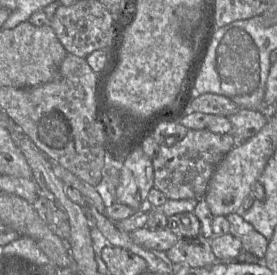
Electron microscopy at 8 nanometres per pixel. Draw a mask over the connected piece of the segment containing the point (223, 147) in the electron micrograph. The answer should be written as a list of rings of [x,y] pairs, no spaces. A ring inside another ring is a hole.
[[[189,129],[185,137],[173,146],[160,146],[158,155],[152,159],[153,187],[165,194],[167,199],[200,201],[206,194],[217,165],[234,146],[235,139],[231,134],[216,134],[208,130]]]

